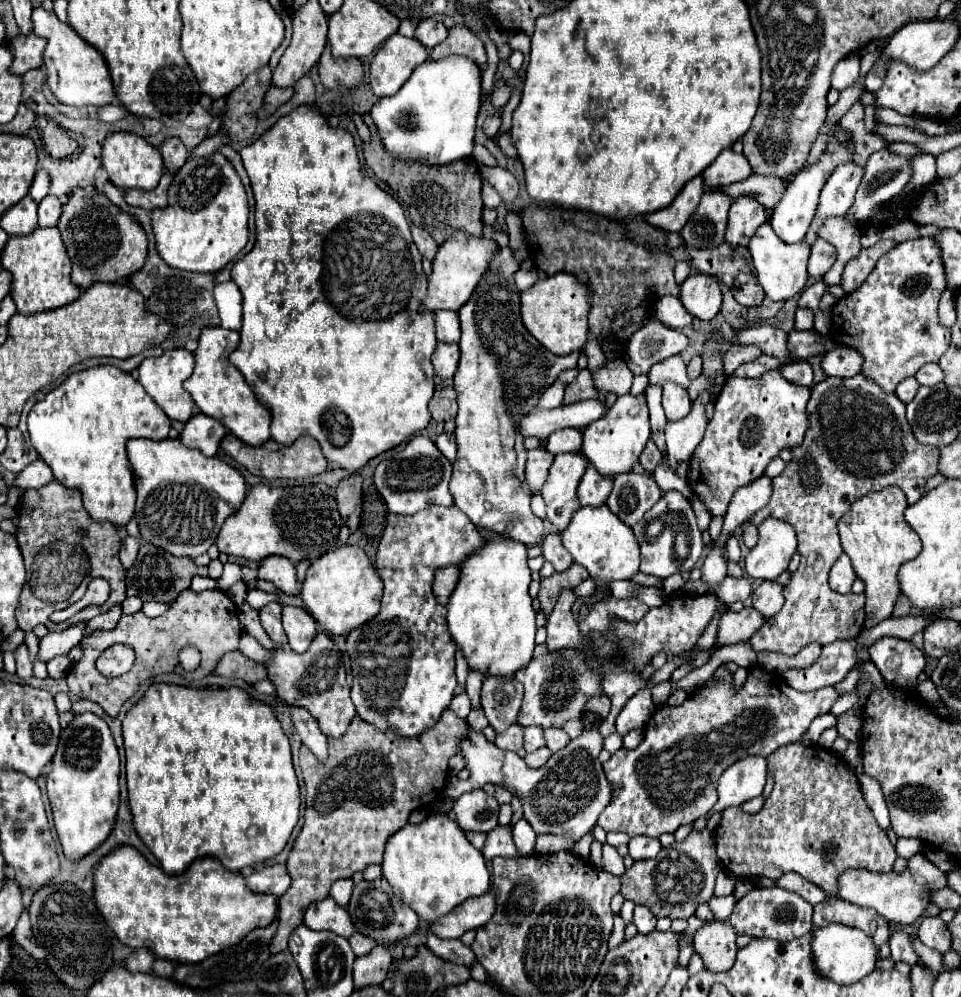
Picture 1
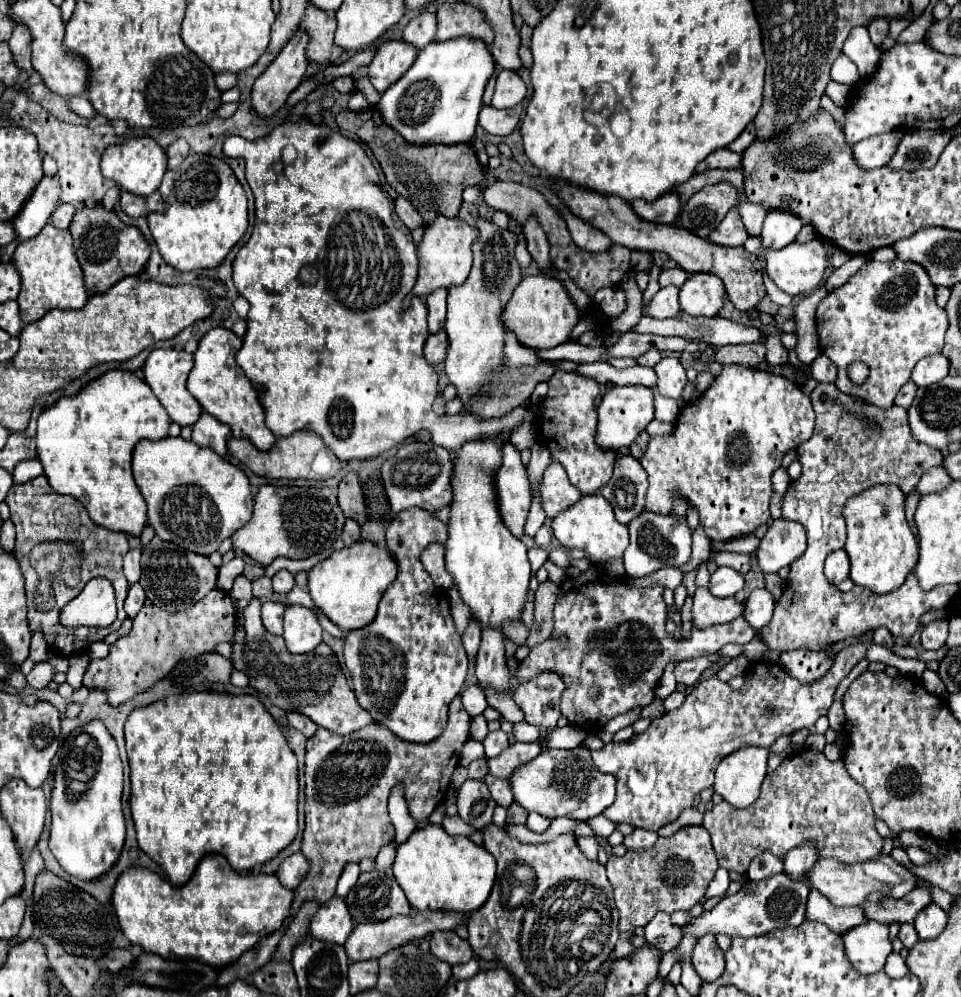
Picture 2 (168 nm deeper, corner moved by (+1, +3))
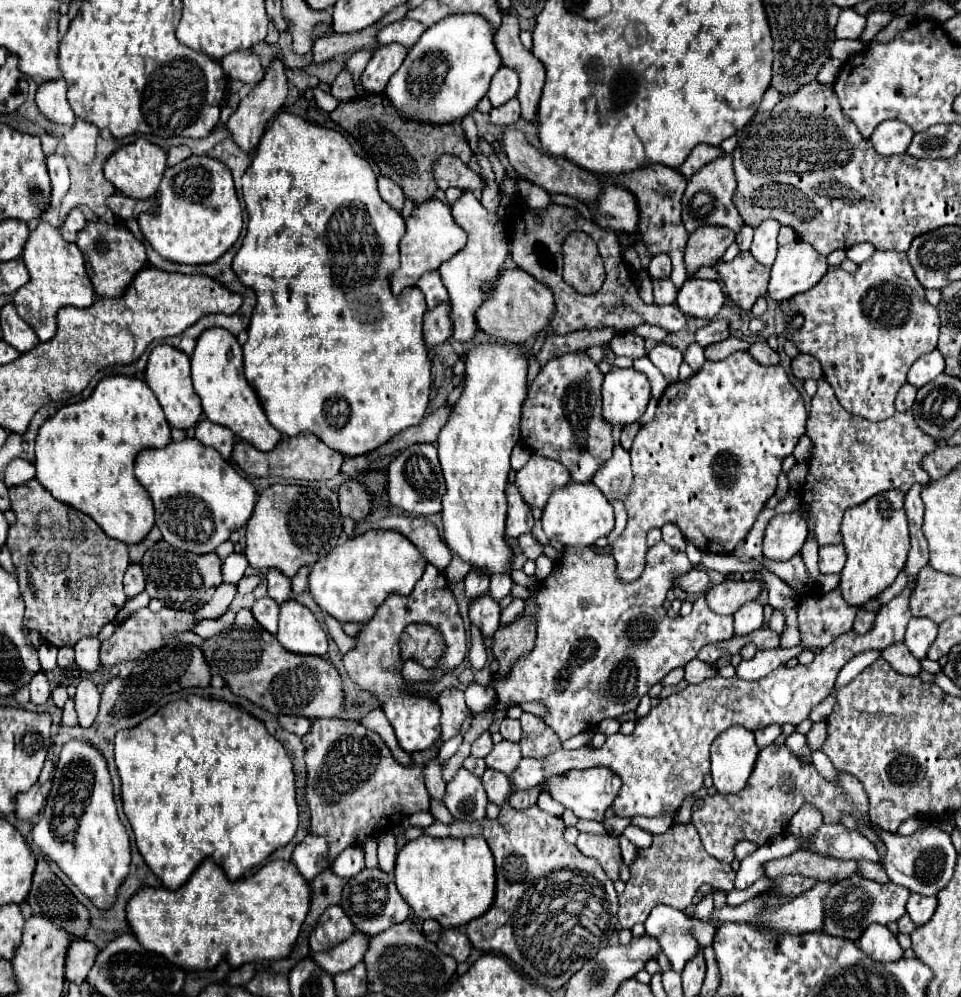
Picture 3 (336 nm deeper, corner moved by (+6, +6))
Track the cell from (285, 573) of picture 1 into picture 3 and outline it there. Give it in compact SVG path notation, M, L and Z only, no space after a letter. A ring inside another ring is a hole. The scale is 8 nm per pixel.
M269 569L267 581L269 581L269 595L277 603L283 603L291 597L291 579L287 579L279 569Z

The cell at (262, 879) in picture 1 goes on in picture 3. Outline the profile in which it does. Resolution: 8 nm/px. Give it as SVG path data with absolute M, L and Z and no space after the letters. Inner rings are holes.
M307 835L295 847L291 855L291 863L307 881L311 881L311 877L315 877L319 871L327 867L327 841L323 841L323 837ZM323 855L325 855L325 863L323 863Z

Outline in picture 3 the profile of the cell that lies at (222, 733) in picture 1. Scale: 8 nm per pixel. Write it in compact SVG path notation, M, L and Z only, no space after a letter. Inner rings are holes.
M189 695L187 699L171 701L163 709L159 709L155 715L143 719L139 725L131 729L121 729L115 737L115 763L121 775L121 799L123 799L123 811L131 823L131 829L135 833L135 841L139 847L139 853L143 855L145 863L151 867L151 871L163 881L167 889L179 889L195 871L195 867L205 859L213 857L213 861L225 871L229 879L239 879L247 869L253 869L261 865L275 849L285 847L297 831L297 803L295 803L295 785L293 785L293 767L291 757L285 751L285 747L269 735L263 721L249 715L247 711L221 701L221 699L205 699L199 695Z

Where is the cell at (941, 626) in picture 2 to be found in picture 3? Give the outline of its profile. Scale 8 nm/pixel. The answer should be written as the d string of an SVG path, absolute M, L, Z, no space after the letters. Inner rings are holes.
M911 619L905 633L905 645L917 659L927 657L927 649L937 637L937 625L931 619Z

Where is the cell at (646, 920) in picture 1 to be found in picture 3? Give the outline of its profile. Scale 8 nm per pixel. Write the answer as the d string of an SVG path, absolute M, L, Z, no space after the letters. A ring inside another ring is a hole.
M655 905L645 921L645 935L657 939L661 953L671 961L671 969L681 973L685 963L695 955L697 941L691 935L689 917L667 905Z

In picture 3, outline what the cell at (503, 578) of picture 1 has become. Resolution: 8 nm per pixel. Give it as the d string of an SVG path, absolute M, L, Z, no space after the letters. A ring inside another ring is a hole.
M475 345L467 353L465 363L465 389L459 397L459 401L453 407L453 413L447 421L447 425L439 433L437 449L439 449L439 461L445 477L447 491L443 495L443 539L449 547L449 551L469 561L471 569L485 571L491 575L503 573L509 575L513 569L515 553L505 537L505 513L507 513L507 495L505 495L505 483L509 475L509 457L511 449L519 441L519 421L521 421L521 405L527 395L527 355L519 349L519 345L499 347L499 345Z

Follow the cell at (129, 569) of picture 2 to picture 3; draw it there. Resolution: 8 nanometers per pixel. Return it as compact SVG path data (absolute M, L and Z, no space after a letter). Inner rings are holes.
M131 563L125 571L123 577L123 585L125 585L125 595L127 597L135 597L137 593L143 591L145 587L145 579L143 579L143 569L139 563Z

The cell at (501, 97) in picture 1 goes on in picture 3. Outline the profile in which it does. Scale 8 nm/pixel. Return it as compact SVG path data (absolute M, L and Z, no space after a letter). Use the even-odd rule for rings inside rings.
M501 67L493 79L491 79L491 87L489 87L489 101L493 107L499 107L503 103L507 103L509 99L513 99L517 95L517 89L519 89L519 77L513 69L507 69L507 67Z

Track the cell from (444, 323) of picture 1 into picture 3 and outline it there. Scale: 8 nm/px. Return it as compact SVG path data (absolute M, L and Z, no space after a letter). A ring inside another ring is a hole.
M437 271L429 273L429 275L425 273L419 279L417 287L423 291L423 295L427 299L427 309L435 309L437 305L441 305L441 303L447 301L447 289L445 289L445 285L443 285L443 281L441 281L441 277L439 277Z

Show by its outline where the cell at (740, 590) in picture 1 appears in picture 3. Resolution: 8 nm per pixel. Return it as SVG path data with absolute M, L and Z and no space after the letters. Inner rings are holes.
M693 569L691 573L681 575L679 579L675 579L673 585L679 585L681 589L691 591L691 593L695 593L695 591L705 591L705 589L709 587L709 577L707 577L705 571L697 571L697 569Z

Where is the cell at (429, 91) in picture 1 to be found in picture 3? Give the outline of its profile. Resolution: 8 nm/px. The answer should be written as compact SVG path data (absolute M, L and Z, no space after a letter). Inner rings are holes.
M447 17L447 21L439 21L439 25L429 27L423 37L409 49L403 65L389 79L385 87L385 95L397 113L403 119L417 119L427 125L449 125L457 119L467 117L481 97L489 91L491 77L499 71L501 57L493 45L491 25L479 17Z

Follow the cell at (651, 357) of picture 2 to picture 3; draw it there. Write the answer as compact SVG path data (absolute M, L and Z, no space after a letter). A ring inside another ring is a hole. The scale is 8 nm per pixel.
M619 333L611 339L611 349L615 355L623 355L629 359L641 359L647 357L647 349L645 349L645 341L641 337L635 337L633 333Z

